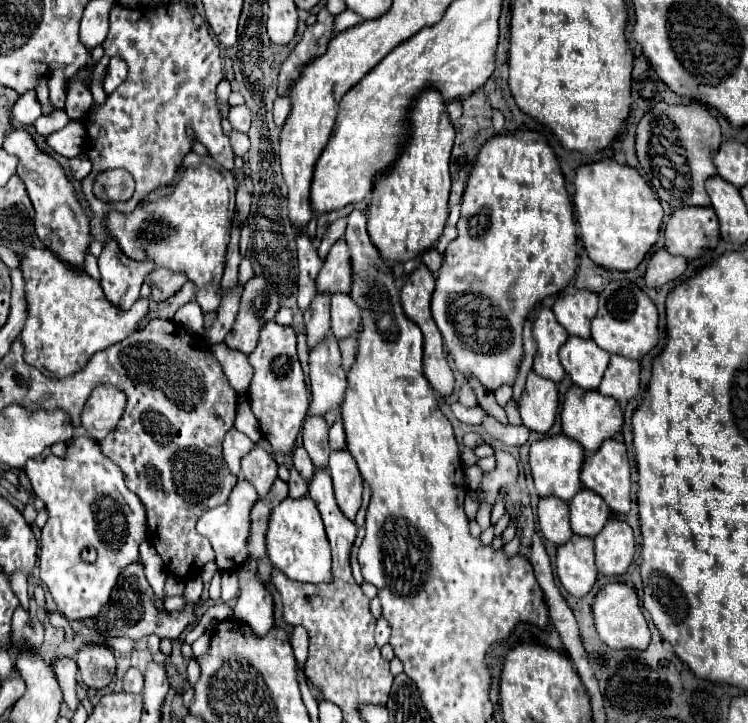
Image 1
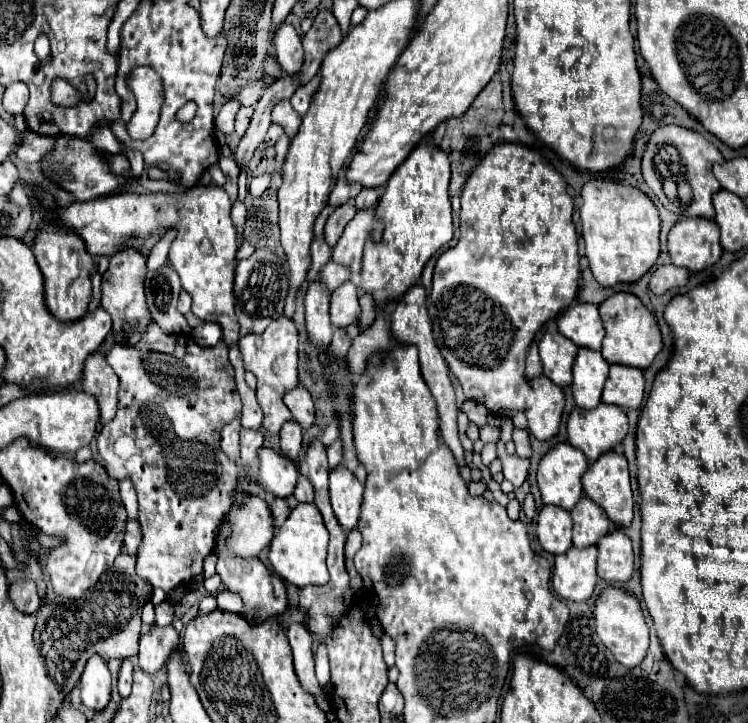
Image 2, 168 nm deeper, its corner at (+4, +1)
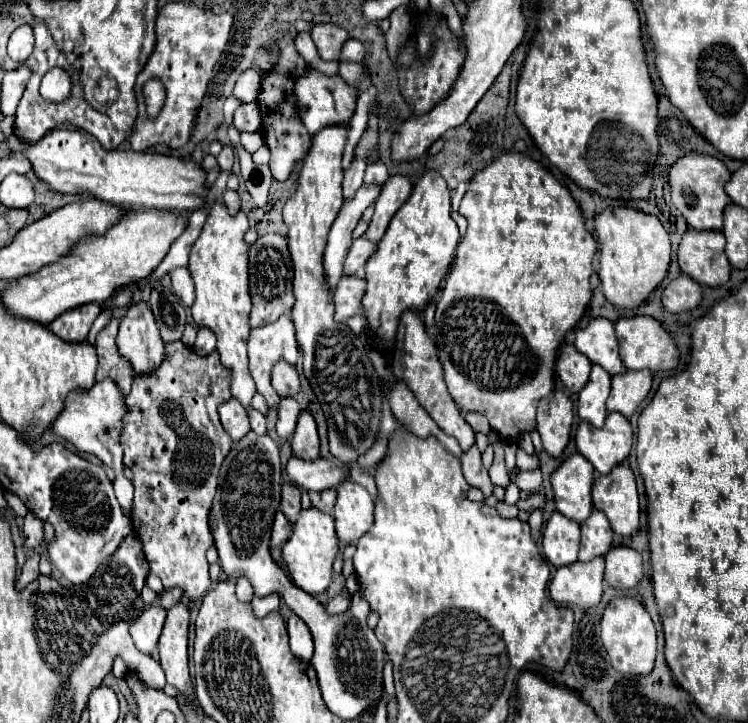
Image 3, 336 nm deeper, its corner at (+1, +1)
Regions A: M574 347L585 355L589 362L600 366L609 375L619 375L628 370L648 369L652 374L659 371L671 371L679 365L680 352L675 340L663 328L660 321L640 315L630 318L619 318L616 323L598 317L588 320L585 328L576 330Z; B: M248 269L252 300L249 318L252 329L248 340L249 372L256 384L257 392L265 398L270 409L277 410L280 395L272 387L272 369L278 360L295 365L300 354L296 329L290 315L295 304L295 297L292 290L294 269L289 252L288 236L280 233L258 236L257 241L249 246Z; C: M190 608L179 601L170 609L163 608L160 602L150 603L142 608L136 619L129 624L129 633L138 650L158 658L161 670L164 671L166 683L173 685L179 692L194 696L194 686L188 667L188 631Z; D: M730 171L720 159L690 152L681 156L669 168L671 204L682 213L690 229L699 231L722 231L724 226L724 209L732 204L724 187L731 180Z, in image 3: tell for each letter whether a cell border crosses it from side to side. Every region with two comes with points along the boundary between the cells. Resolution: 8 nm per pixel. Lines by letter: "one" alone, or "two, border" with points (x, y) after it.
A: two, border (614, 324), (613, 329), (617, 341), (618, 355), (627, 370)
B: two, border (289, 314), (282, 314), (272, 322), (252, 328)
C: two, border (166, 609), (164, 623), (156, 644), (156, 654)
D: one

